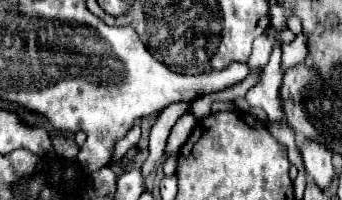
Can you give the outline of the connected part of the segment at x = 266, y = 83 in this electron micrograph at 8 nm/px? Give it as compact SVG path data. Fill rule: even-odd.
M277 40L275 46L273 46L269 62L261 68L257 84L251 86L247 96L245 96L251 106L261 106L267 112L269 120L273 120L273 122L283 120L283 108L281 108L281 98L279 98L281 76L283 76L281 46L279 46L279 40Z

